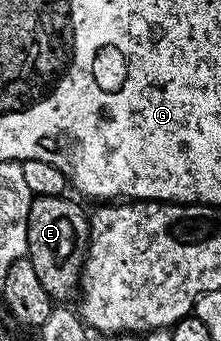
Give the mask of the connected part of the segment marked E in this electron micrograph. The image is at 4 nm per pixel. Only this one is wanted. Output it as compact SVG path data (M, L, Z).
M35 195L32 199L30 210L28 212L28 220L27 220L27 250L25 257L30 259L30 263L32 264L33 270L36 272L36 277L40 279L40 284L44 288L44 292L48 292L48 296L51 300L58 304L66 304L70 301L69 298L79 293L80 290L80 283L82 280L82 265L86 263L86 255L90 248L90 220L87 214L87 211L82 211L83 203L81 201L73 202L72 199L68 198L69 196L63 195Z

